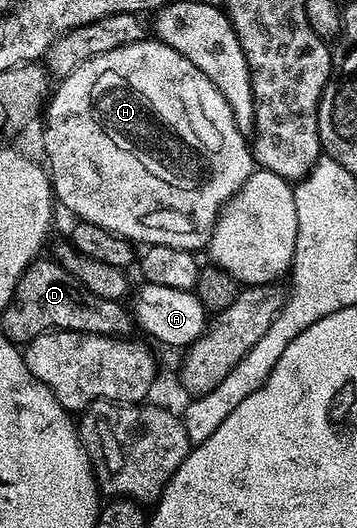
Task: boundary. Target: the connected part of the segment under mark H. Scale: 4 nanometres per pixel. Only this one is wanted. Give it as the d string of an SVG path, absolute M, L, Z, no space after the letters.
M155 37L140 39L137 43L123 45L119 49L111 49L111 53L99 53L99 57L91 57L91 61L83 61L79 69L71 72L66 79L56 84L55 90L47 100L43 111L45 119L45 155L49 158L48 170L51 172L53 194L56 202L61 203L83 222L90 222L100 229L110 231L128 239L133 245L167 245L175 249L183 249L194 253L200 252L213 236L213 226L217 224L217 216L229 199L255 170L255 160L250 140L246 132L239 129L235 117L231 113L231 105L227 105L227 97L215 89L215 85L207 78L207 73L199 73L183 53L175 53L171 45L161 43Z

